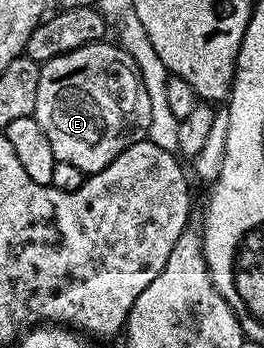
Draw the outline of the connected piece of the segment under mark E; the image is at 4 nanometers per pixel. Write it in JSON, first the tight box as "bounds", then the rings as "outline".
{"bounds":[34,42,150,173],"outline":[[[108,42],[82,45],[82,49],[62,53],[40,64],[34,118],[38,125],[42,125],[42,133],[46,133],[50,149],[54,149],[56,162],[78,165],[78,169],[86,173],[100,171],[130,145],[147,140],[150,129],[150,97],[146,93],[142,73],[130,52],[115,42]]]}

